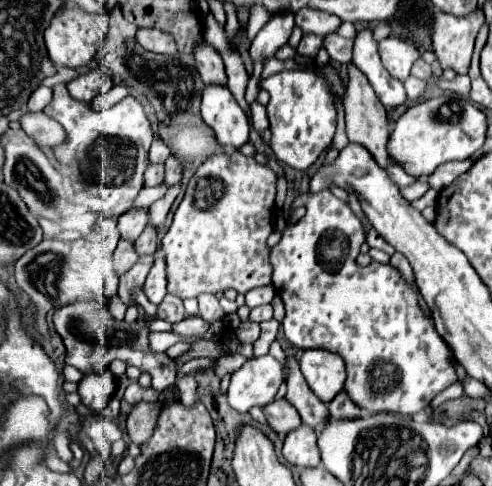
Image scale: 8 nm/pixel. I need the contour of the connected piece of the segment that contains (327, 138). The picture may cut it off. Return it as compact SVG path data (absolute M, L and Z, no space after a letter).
M332 67L324 69L322 75L324 77L310 71L280 71L266 79L260 79L260 89L266 89L270 93L270 103L266 105L272 131L270 149L280 163L292 169L308 169L332 143L336 131L336 109L328 91L328 83L336 87L338 95L342 95L344 91Z

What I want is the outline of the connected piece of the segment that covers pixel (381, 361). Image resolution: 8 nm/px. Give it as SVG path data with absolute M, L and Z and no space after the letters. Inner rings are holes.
M330 189L300 193L286 211L286 223L282 239L270 249L270 263L274 269L272 285L286 305L286 317L282 321L286 339L298 349L322 347L342 355L348 369L344 389L358 407L370 413L388 411L414 415L428 407L440 391L458 381L456 357L440 333L436 333L434 319L422 311L416 285L410 285L392 265L372 261L368 267L360 267L356 263L360 245L364 243L364 229L346 203L336 199ZM298 207L306 207L308 211L302 219L290 223Z

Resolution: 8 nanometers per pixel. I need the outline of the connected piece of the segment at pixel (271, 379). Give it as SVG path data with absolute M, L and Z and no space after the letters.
M272 355L252 357L232 373L228 403L240 413L250 411L254 405L264 407L266 403L274 401L282 381L284 375L280 361L276 361Z

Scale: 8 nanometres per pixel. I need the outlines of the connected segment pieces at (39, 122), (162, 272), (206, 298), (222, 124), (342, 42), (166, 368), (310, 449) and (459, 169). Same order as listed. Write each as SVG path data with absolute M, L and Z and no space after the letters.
M24 111L24 115L20 117L20 125L22 125L24 133L30 135L38 145L56 147L64 141L62 125L56 123L54 119L48 119L42 111L38 111L38 113Z
M160 249L154 255L154 265L146 277L144 293L154 305L160 305L160 301L166 297L166 261Z
M204 293L204 295L198 297L198 303L200 303L200 317L202 317L206 323L214 323L214 321L224 319L224 311L222 311L216 295Z
M204 85L200 109L204 123L214 129L220 145L238 149L248 141L248 117L226 85Z
M338 33L324 37L324 49L328 51L330 59L338 65L346 65L352 61L352 41L340 37Z
M100 301L72 303L56 309L54 327L60 333L66 345L66 363L80 369L82 373L106 371L114 359L122 359L128 365L136 365L140 371L148 371L152 375L152 387L156 391L164 391L176 381L176 363L166 353L152 353L148 349L148 317L144 315L140 321L114 321L108 309Z
M300 425L286 435L282 455L298 467L316 467L320 465L320 453L316 447L316 433L308 425Z
M466 159L466 161L454 161L454 163L444 163L440 165L430 177L428 177L428 185L436 191L444 189L450 181L454 181L458 175L462 175L468 167L472 165L472 159Z

